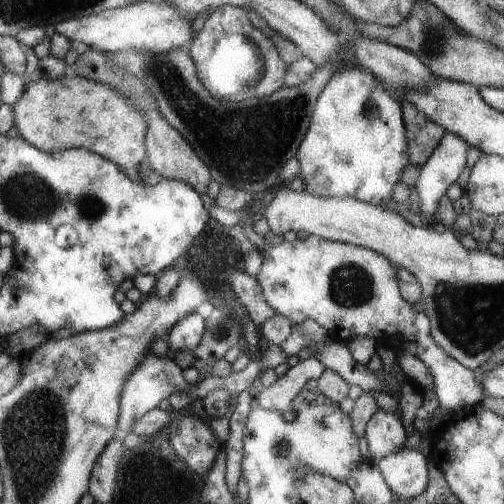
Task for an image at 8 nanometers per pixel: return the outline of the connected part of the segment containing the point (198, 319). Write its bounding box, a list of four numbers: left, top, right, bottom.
[167,314,205,352]

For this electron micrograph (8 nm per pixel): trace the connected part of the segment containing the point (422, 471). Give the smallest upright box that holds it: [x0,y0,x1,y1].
[374,448,427,499]

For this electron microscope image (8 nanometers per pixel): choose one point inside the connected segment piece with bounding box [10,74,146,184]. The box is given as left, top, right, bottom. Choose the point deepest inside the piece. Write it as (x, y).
(69, 112)

